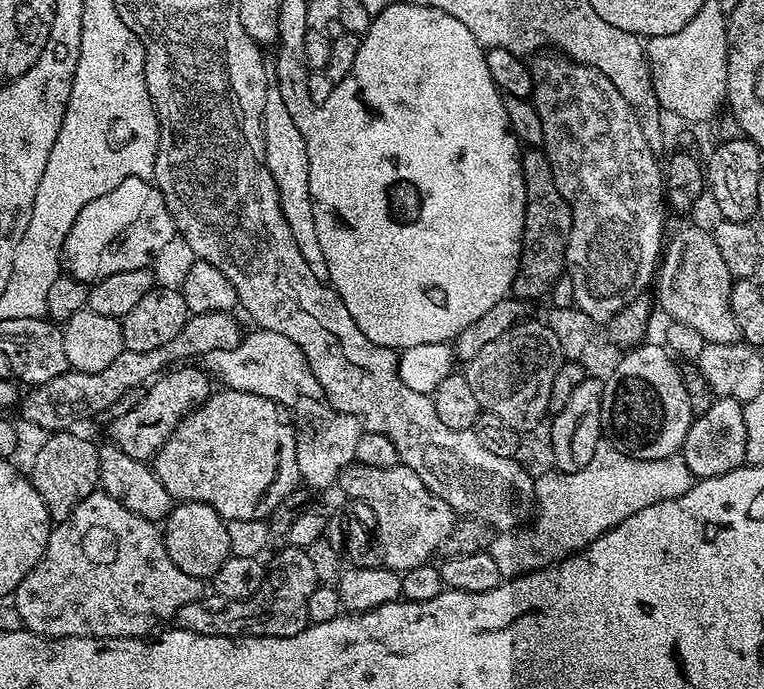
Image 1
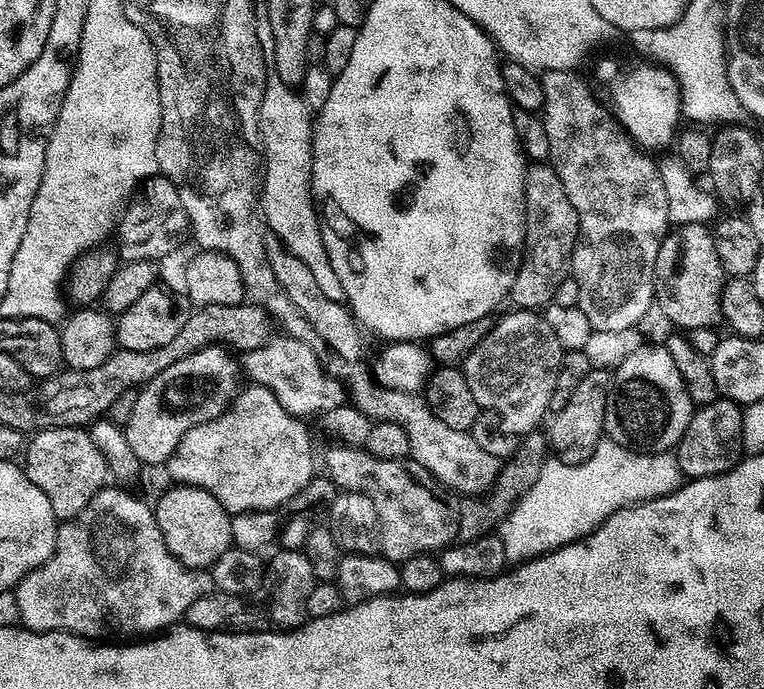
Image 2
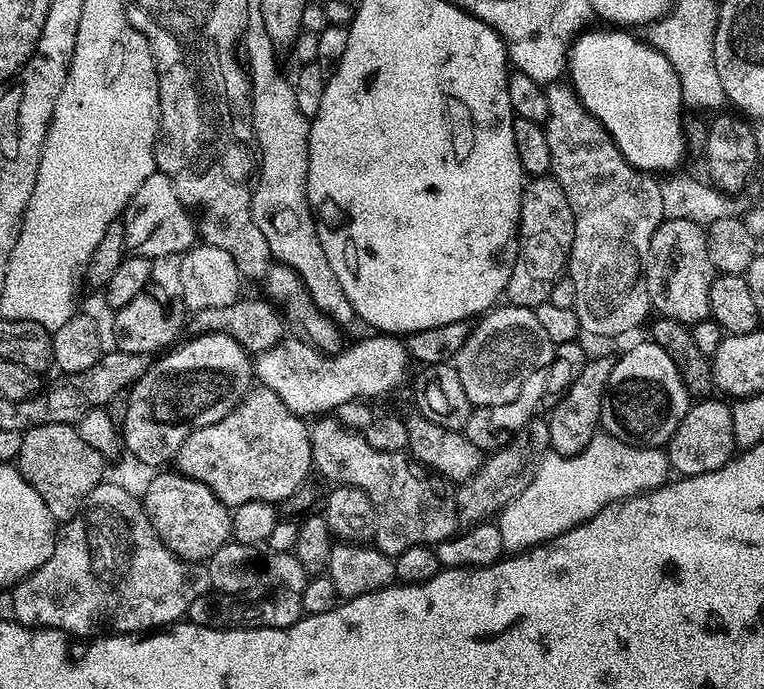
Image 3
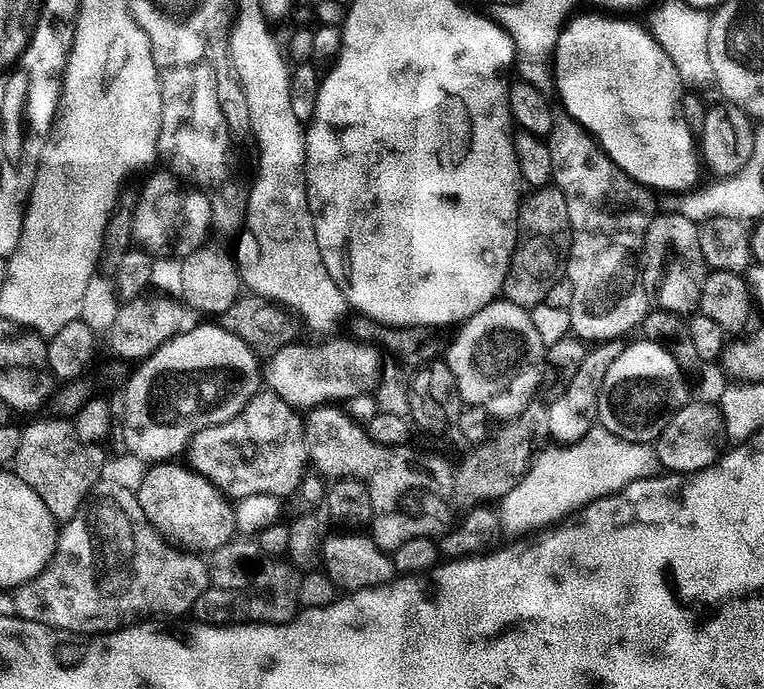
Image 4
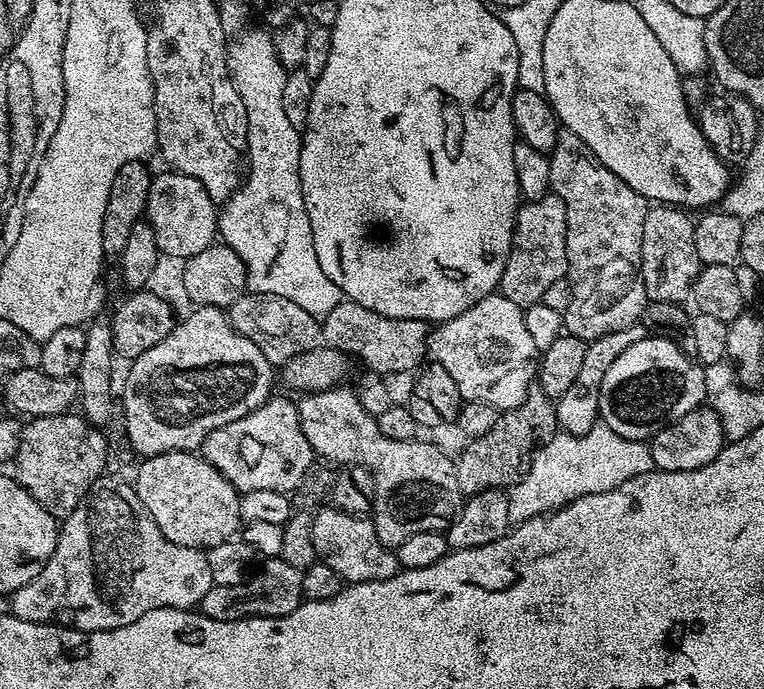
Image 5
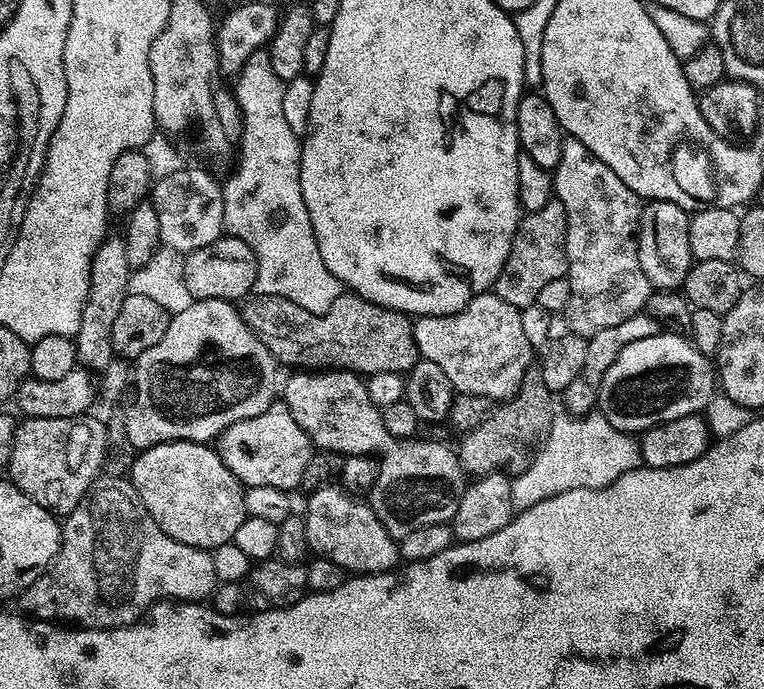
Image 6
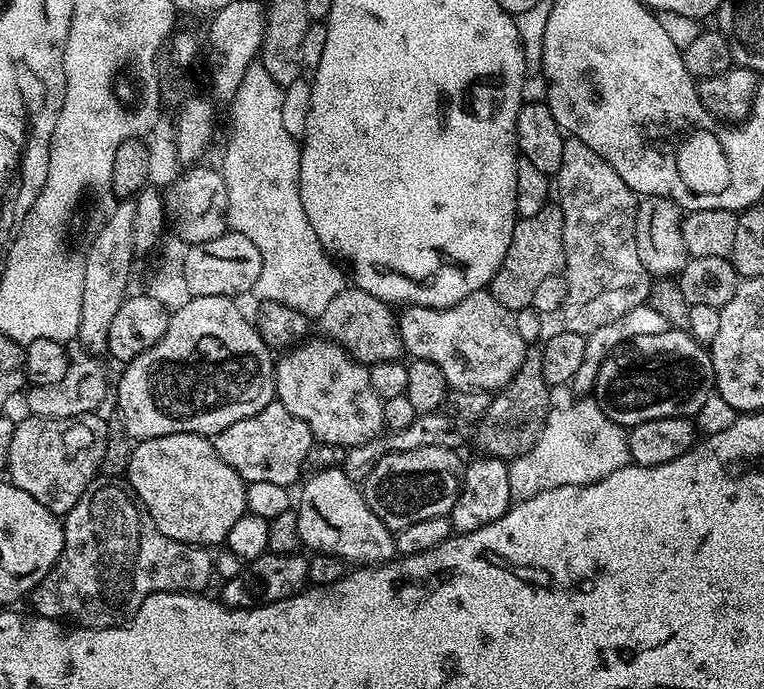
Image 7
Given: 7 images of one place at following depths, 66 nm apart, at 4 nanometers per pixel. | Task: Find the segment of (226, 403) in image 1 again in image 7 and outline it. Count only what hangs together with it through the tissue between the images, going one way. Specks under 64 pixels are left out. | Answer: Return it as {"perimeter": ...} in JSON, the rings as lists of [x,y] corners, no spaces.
{"perimeter":[[[273,402],[258,414],[242,418],[242,422],[234,422],[234,426],[226,426],[226,430],[215,436],[214,443],[222,462],[229,464],[248,484],[278,482],[292,486],[296,479],[301,479],[300,471],[305,471],[314,437],[302,418],[294,418],[290,410]]]}

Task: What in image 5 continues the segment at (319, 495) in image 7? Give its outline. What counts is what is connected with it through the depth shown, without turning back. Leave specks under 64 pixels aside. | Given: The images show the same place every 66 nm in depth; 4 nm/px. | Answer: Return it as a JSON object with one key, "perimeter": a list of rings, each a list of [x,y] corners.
{"perimeter":[[[324,506],[313,515],[312,529],[319,563],[330,566],[330,570],[334,570],[345,585],[378,582],[398,571],[395,551],[380,541],[371,519],[351,516],[337,508]]]}

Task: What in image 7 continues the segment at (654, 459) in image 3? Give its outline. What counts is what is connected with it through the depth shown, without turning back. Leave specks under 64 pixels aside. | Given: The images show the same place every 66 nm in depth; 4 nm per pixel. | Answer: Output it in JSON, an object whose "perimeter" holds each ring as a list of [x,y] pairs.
{"perimeter":[[[582,398],[576,403],[565,408],[553,407],[531,450],[509,463],[513,501],[529,500],[534,498],[534,494],[542,494],[558,486],[593,484],[630,463],[627,431],[615,424],[595,399]]]}

